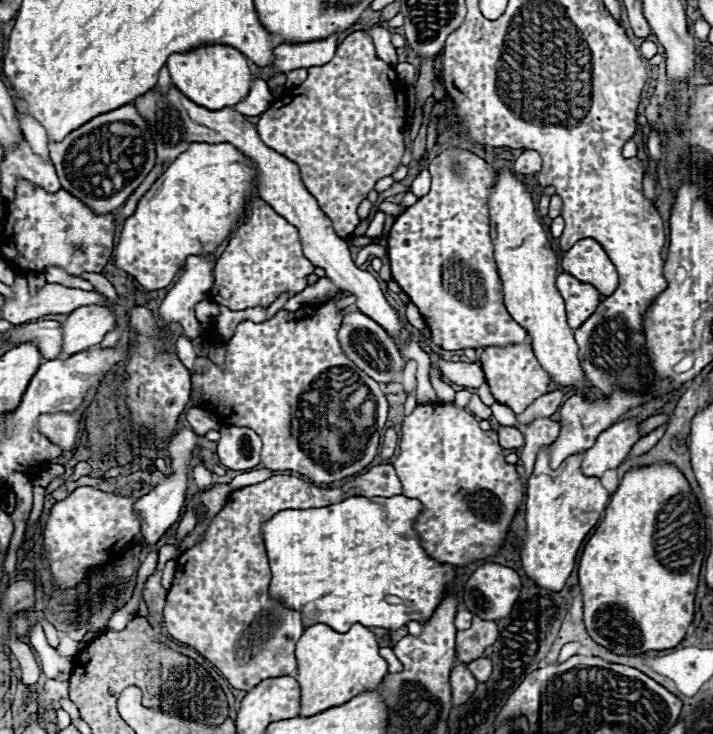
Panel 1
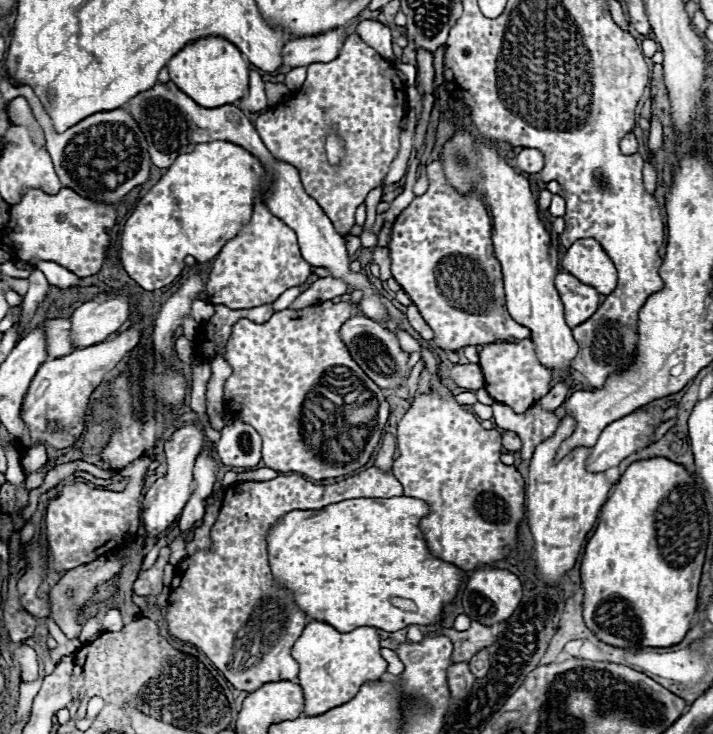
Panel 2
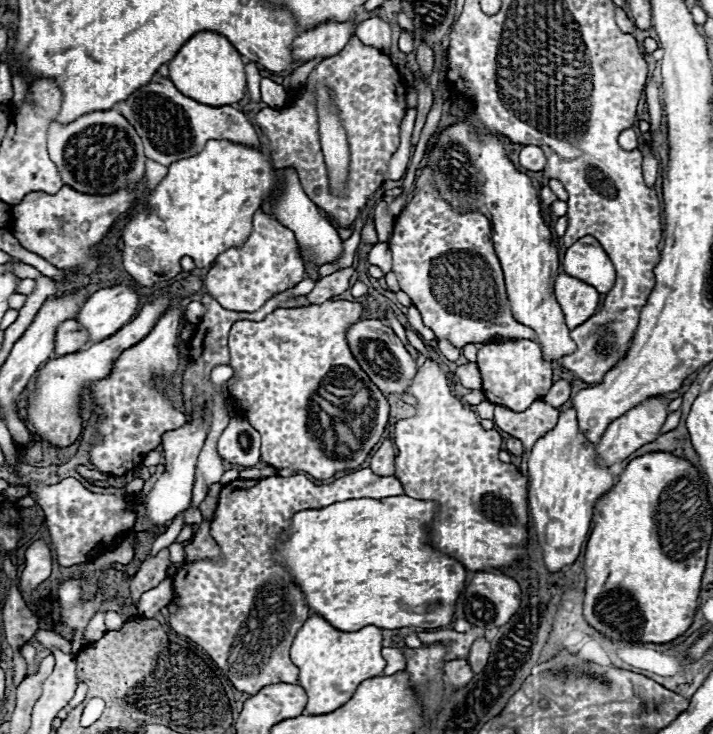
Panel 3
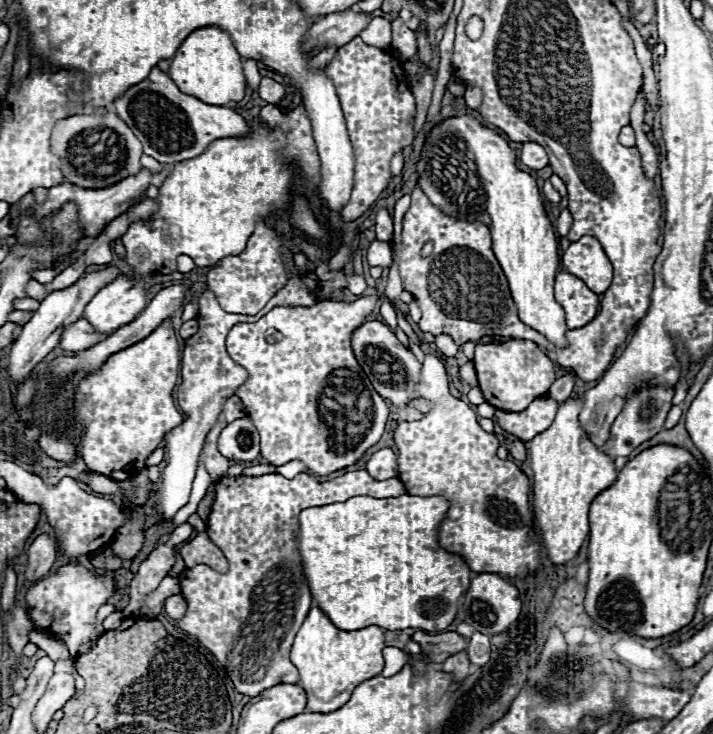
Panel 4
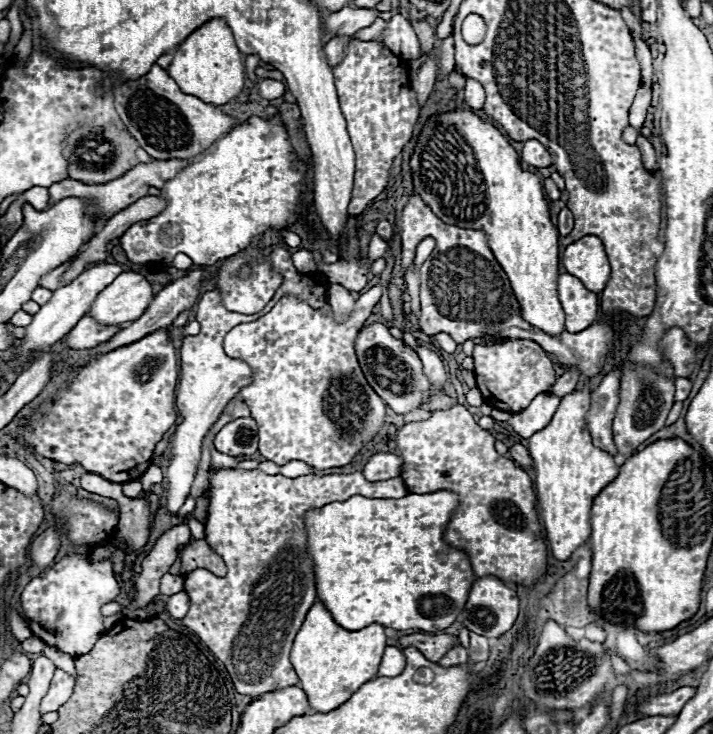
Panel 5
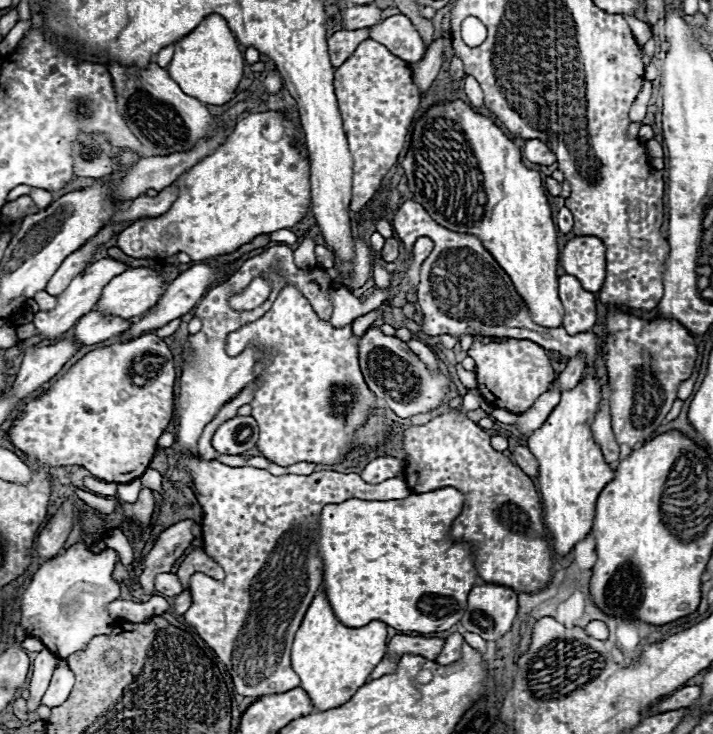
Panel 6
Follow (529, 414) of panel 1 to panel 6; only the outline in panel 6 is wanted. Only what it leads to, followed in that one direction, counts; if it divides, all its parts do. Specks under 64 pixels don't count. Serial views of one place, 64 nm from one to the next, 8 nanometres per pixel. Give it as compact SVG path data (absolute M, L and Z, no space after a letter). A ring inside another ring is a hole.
M576 356L574 360L570 360L568 366L566 366L566 370L560 372L560 376L558 376L558 390L560 390L560 392L572 390L572 388L582 380L584 370L586 370L584 356Z

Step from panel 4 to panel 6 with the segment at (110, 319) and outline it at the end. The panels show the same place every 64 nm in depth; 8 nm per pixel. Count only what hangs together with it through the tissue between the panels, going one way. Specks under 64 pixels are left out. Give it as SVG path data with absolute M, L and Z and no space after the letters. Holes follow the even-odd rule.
M132 268L106 284L94 310L124 320L138 318L158 302L158 296L162 296L166 286L168 284L156 276L154 270Z

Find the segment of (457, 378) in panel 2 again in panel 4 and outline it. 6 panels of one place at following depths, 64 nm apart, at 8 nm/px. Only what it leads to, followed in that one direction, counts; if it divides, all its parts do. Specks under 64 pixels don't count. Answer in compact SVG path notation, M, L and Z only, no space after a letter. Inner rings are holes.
M472 362L460 366L460 380L462 380L464 384L478 386L478 376L476 376L476 370L474 370L474 364L472 364Z

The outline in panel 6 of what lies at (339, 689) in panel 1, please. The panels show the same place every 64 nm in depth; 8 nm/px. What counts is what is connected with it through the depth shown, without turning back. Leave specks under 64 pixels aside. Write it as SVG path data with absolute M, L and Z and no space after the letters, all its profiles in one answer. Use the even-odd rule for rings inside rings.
M322 590L314 596L292 644L292 668L300 676L314 710L324 712L338 708L366 684L368 676L386 654L386 628L388 626L378 620L362 628L348 628L338 622Z

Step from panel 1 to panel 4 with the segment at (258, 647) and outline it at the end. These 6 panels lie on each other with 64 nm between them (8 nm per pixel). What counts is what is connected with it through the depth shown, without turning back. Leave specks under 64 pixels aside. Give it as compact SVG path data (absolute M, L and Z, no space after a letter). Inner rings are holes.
M366 470L346 472L328 482L318 482L310 474L298 474L296 478L284 478L278 474L264 476L234 476L220 478L216 484L216 500L208 518L208 536L222 548L228 558L228 572L220 574L206 564L185 568L178 576L180 594L184 596L188 610L176 620L176 626L186 634L194 636L224 668L236 690L246 696L258 696L258 692L274 684L296 684L298 670L290 662L288 654L292 640L302 626L308 610L312 608L312 596L302 576L300 556L296 552L296 532L298 532L298 512L312 506L326 506L334 502L344 502L354 496L372 498L394 498L406 492L398 478L376 480Z

